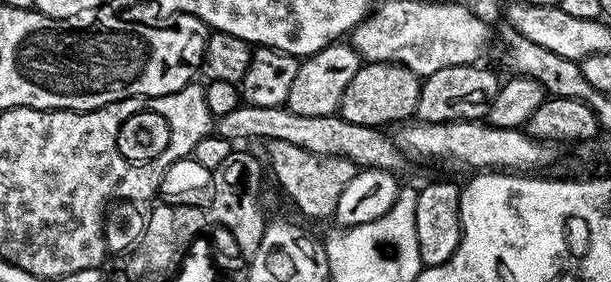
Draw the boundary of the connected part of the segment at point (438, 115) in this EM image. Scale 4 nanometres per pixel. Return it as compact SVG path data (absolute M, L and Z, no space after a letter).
M477 64L447 66L424 77L416 119L422 124L450 124L456 120L480 121L488 117L491 102L495 102L495 96L499 94L503 80L491 69L481 67Z

